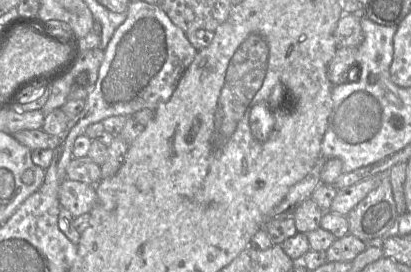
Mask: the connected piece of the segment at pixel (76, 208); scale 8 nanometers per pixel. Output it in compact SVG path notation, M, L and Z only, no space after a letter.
M65 179L58 188L61 207L67 209L73 217L89 213L97 202L95 185Z

